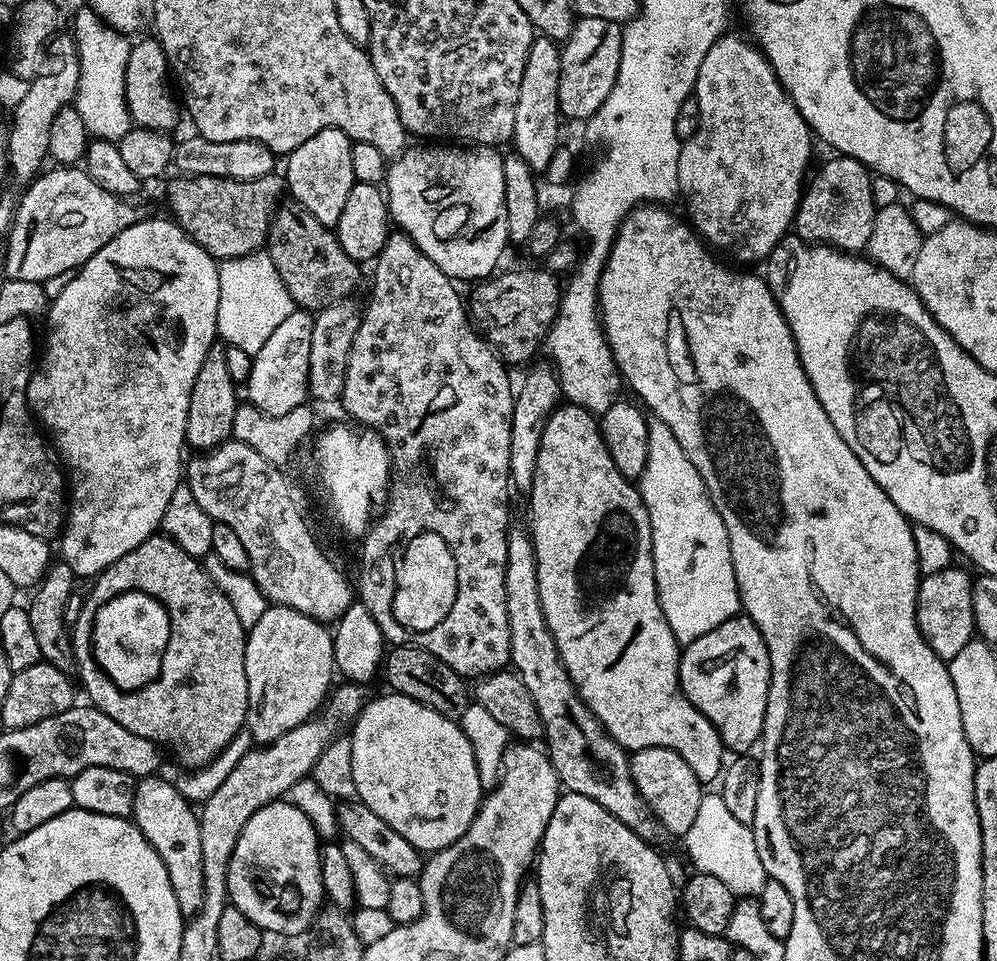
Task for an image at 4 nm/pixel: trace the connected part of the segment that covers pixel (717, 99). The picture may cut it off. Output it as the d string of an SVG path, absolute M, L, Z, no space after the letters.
M725 34L706 50L694 89L700 125L691 138L681 143L678 158L679 195L688 203L687 219L701 240L717 253L733 256L740 266L767 261L776 245L789 235L796 219L796 207L800 205L804 171L814 141L812 129L780 85L763 51L748 40Z

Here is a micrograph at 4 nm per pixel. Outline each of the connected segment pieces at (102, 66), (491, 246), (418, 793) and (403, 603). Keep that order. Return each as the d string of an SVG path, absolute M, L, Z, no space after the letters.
M87 6L77 10L72 28L79 58L79 89L74 106L91 137L117 143L134 126L125 100L126 64L133 41L125 33L111 28Z
M475 145L473 148L450 146L414 148L410 146L391 161L384 183L389 217L435 265L439 266L440 270L453 280L478 282L496 270L494 268L498 260L510 242L506 230L505 187L502 173L504 159L501 151L491 145Z
M399 694L387 695L380 696L377 700L369 699L350 728L356 796L359 803L364 804L370 810L374 810L374 814L378 814L378 818L382 818L382 822L386 822L386 826L394 826L394 830L398 830L398 834L402 834L402 838L406 838L406 842L413 844L421 854L431 854L442 850L446 846L450 846L454 842L458 842L458 838L462 838L462 834L466 834L466 830L470 830L470 822L474 822L474 818L478 814L482 799L482 789L480 787L480 779L478 778L478 766L474 762L474 750L457 721L430 710L426 705L420 704L409 696L401 696Z
M442 546L426 548L410 548L398 556L394 568L392 586L392 613L398 622L413 632L430 630L433 624L442 622L448 613L456 587L454 565L447 549Z

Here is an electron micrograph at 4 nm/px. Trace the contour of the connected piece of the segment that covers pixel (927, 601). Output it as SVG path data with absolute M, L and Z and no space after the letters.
M949 566L937 572L927 573L921 579L920 589L916 595L916 621L924 640L947 662L953 660L969 644L977 631L972 597L973 577L968 577L957 566Z

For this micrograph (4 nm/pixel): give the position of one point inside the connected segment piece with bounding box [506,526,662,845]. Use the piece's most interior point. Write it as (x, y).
(587, 760)

